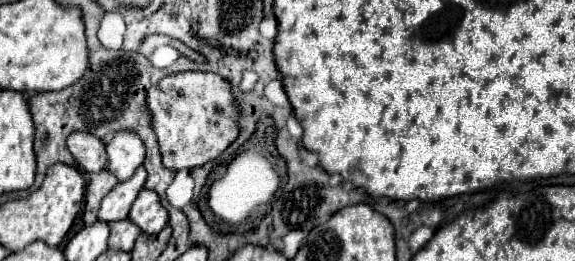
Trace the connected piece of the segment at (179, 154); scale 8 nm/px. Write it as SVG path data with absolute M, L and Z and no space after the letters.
M183 71L163 77L147 91L147 109L159 141L163 167L171 171L191 171L217 159L239 135L239 109L233 103L231 85L215 73Z

